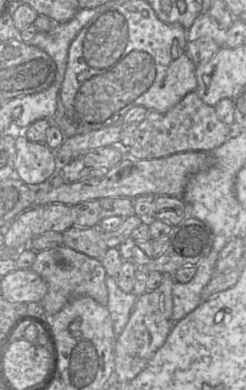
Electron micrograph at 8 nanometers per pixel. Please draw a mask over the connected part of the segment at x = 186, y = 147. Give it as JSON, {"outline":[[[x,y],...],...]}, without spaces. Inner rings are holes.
{"outline":[[[193,91],[165,113],[149,111],[138,125],[134,144],[125,154],[134,159],[157,159],[183,152],[210,153],[227,140],[228,125],[219,120],[214,107],[204,103]]]}

